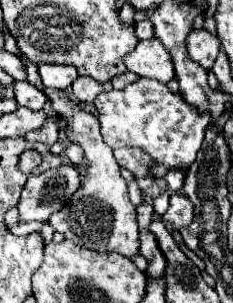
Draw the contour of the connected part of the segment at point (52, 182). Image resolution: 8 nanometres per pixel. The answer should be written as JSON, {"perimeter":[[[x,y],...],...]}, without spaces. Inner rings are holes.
{"perimeter":[[[61,165],[41,175],[31,175],[17,203],[19,221],[49,221],[51,213],[59,211],[65,205],[65,201],[71,199],[79,183],[81,175],[71,165]]]}

